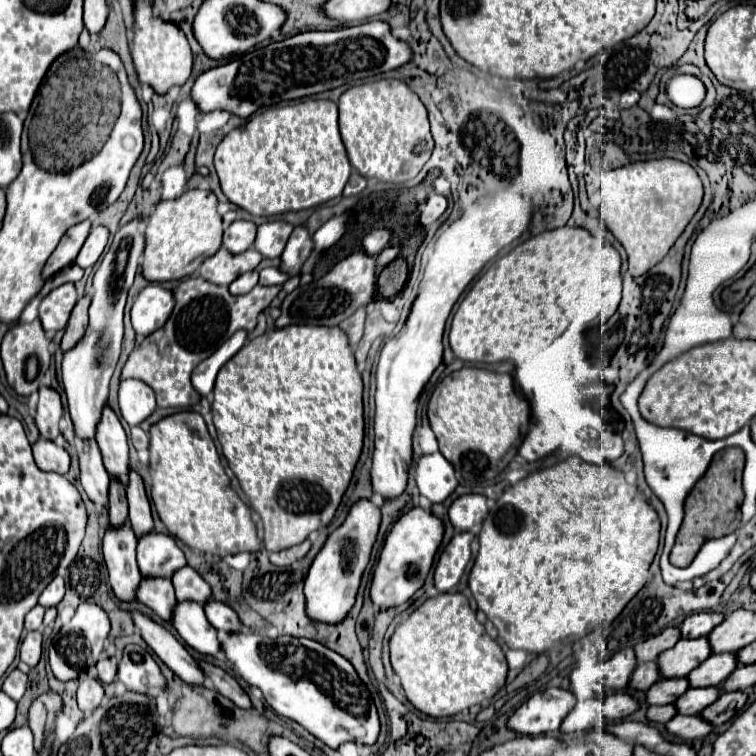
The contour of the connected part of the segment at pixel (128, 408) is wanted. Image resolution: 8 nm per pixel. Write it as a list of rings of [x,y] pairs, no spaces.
[[[122,380],[118,398],[122,418],[130,426],[140,426],[156,410],[154,390],[142,380]]]

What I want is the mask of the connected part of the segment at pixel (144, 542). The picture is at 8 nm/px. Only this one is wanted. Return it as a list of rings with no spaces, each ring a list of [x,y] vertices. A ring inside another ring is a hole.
[[[152,530],[138,538],[138,568],[142,576],[172,578],[182,566],[186,566],[186,558],[172,536]]]

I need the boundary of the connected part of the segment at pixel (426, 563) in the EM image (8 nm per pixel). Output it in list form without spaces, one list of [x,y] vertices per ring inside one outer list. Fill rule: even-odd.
[[[416,506],[408,510],[388,532],[386,544],[380,552],[374,578],[372,578],[372,588],[370,588],[370,598],[378,610],[388,610],[392,606],[400,606],[408,602],[416,590],[422,588],[434,556],[438,552],[438,546],[444,536],[444,524],[438,516],[432,512]]]

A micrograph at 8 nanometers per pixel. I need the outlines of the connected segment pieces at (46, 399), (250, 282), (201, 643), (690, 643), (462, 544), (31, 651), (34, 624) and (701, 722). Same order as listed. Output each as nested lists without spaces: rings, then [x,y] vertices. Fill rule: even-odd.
[[[42,386],[40,388],[40,400],[38,400],[38,412],[36,412],[36,426],[46,440],[56,440],[60,430],[58,430],[58,420],[62,416],[62,404],[60,404],[60,394],[54,388]]]
[[[254,270],[254,272],[250,272],[250,274],[242,274],[242,278],[236,278],[236,280],[230,284],[230,292],[232,292],[232,294],[246,294],[246,292],[250,292],[256,284],[258,284],[258,270]]]
[[[178,602],[174,606],[174,620],[170,620],[180,638],[200,654],[218,654],[220,640],[216,630],[206,620],[204,608],[198,602]]]
[[[708,636],[702,638],[692,638],[692,640],[680,640],[674,648],[662,652],[658,656],[660,672],[664,678],[674,678],[674,676],[686,676],[690,670],[698,668],[702,660],[706,660],[712,654]]]
[[[458,532],[450,540],[450,544],[444,548],[444,552],[440,554],[440,560],[434,570],[434,584],[440,592],[448,592],[452,586],[460,582],[472,558],[472,552],[470,552],[472,540],[474,540],[472,532],[466,532],[466,534]]]
[[[28,632],[26,638],[22,640],[22,646],[20,646],[22,662],[26,662],[32,668],[38,664],[40,654],[42,654],[42,634],[40,632]]]
[[[34,606],[34,608],[26,614],[24,628],[26,628],[26,630],[40,630],[40,626],[42,626],[42,616],[44,616],[44,608],[42,608],[42,606]]]
[[[678,714],[676,718],[672,718],[666,724],[668,732],[676,738],[684,738],[684,740],[694,740],[694,738],[702,738],[708,736],[714,730],[714,724],[710,724],[708,720],[704,720],[700,714],[692,714],[692,716],[684,716]]]

